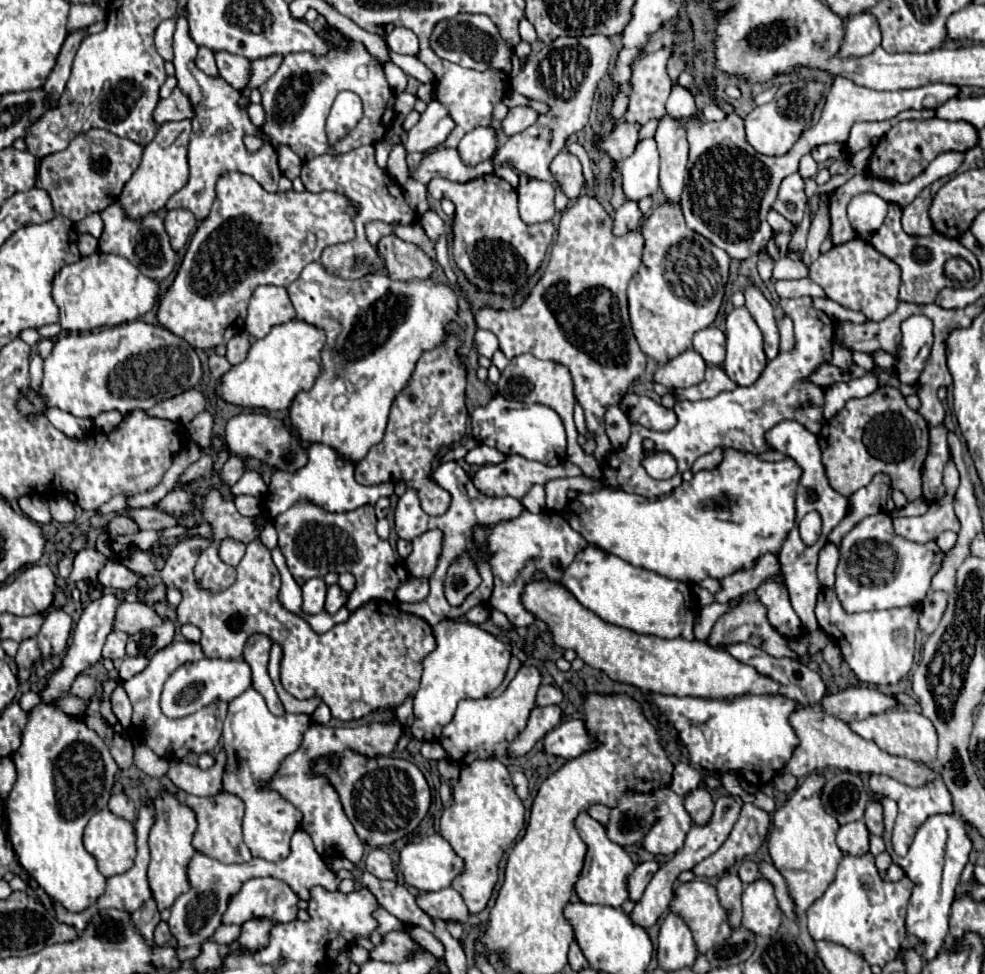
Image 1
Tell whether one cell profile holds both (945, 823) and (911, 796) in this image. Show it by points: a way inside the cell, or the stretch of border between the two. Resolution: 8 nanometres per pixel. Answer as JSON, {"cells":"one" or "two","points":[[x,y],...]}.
{"cells":"two","points":[[910,846],[918,828],[926,821],[928,816],[933,816],[937,813],[952,813],[954,808]]}

